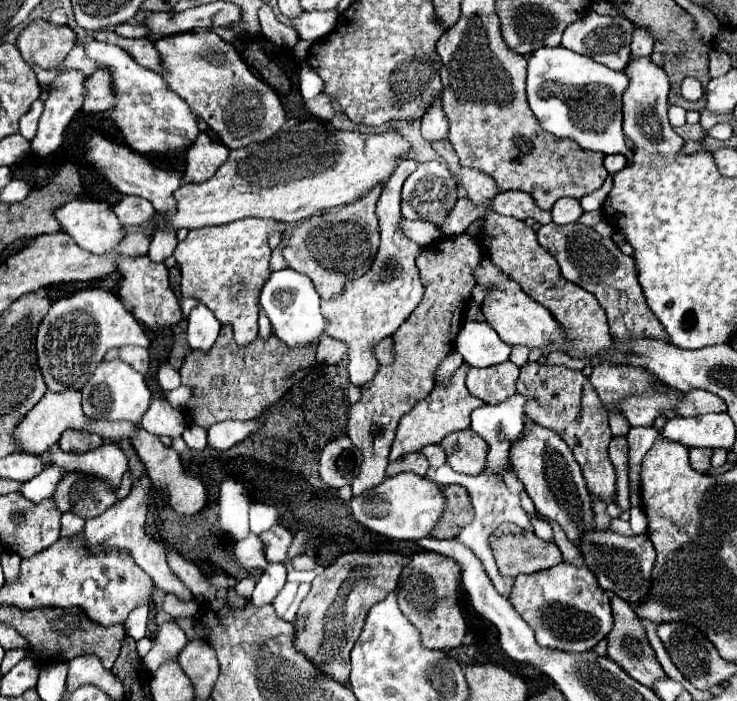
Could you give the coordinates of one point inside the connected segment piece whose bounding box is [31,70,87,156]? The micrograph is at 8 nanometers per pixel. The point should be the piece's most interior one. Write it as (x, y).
(66, 95)

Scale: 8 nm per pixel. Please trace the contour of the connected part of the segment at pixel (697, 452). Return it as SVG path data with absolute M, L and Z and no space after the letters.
M691 448L691 450L689 450L691 466L693 466L697 472L703 472L703 474L705 474L705 472L709 470L711 454L713 454L713 450L707 450L707 448Z

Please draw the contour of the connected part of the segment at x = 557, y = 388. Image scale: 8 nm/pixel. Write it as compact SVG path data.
M527 362L521 368L521 374L517 378L517 392L525 396L525 414L535 424L553 430L559 434L567 446L573 450L573 456L577 464L583 470L583 478L587 482L587 488L601 496L607 504L613 502L615 496L615 468L607 460L607 446L611 442L611 430L607 424L605 404L599 400L593 384L587 376L583 376L581 370L573 370L567 366L549 366L541 362Z

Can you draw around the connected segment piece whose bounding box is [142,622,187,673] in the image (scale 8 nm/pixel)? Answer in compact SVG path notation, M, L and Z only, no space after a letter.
M175 622L159 626L152 640L151 652L142 659L143 667L150 673L157 671L163 662L177 658L181 648L187 644L185 632Z

